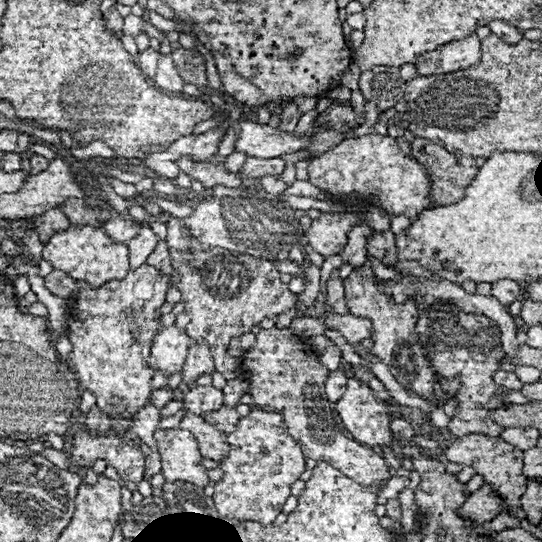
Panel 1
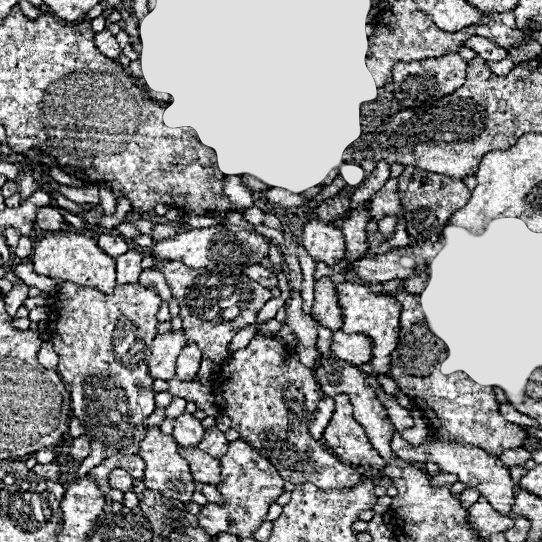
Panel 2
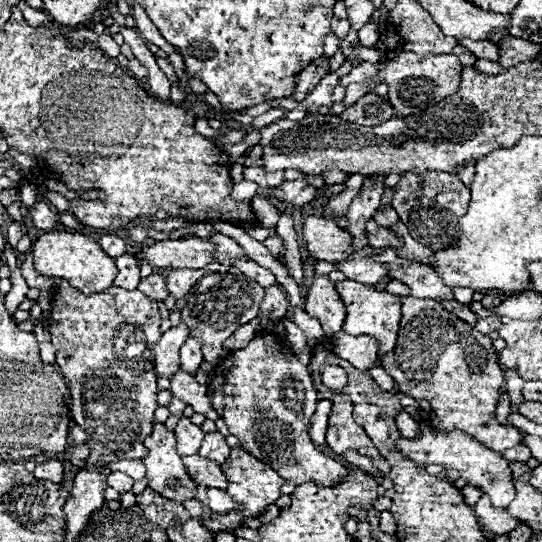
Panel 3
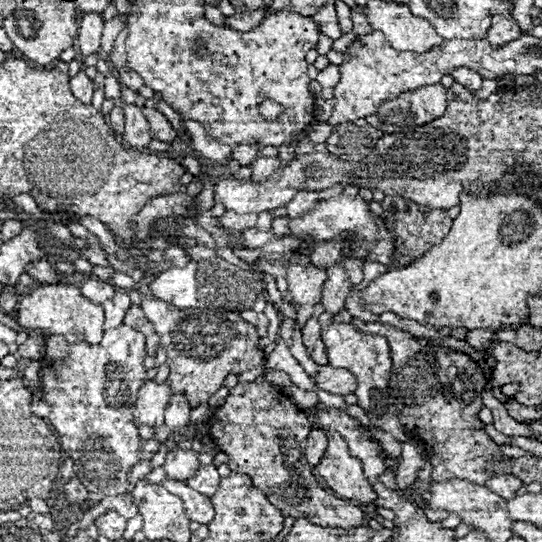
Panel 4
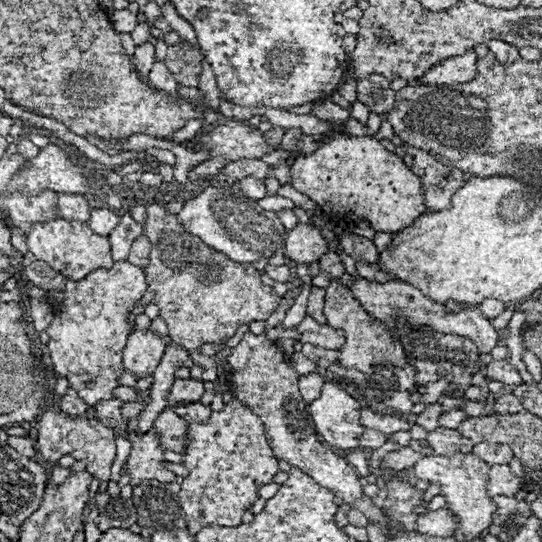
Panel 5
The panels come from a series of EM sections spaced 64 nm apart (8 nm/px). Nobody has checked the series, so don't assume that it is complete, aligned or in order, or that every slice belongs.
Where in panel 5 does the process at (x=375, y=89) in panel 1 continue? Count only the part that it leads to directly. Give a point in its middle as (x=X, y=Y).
(x=376, y=91)

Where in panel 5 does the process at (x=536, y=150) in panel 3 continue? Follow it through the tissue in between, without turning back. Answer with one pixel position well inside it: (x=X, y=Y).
(x=497, y=242)

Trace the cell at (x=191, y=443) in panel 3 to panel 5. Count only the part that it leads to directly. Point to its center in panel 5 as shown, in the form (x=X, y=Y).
(x=184, y=391)

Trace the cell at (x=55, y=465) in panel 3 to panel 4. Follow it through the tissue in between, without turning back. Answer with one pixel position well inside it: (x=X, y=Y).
(x=43, y=522)

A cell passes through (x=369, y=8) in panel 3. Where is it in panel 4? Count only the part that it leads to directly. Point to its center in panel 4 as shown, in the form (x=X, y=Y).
(x=327, y=22)

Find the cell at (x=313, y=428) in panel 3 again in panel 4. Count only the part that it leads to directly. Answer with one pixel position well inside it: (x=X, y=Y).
(x=317, y=444)

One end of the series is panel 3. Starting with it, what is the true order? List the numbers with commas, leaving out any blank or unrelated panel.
3, 2, 4, 1, 5

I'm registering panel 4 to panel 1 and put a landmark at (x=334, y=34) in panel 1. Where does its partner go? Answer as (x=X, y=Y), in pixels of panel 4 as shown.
(x=302, y=88)

